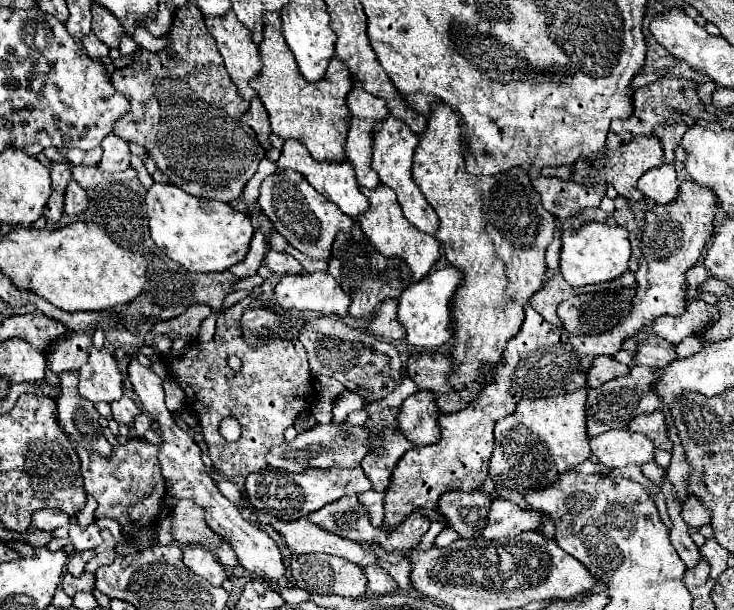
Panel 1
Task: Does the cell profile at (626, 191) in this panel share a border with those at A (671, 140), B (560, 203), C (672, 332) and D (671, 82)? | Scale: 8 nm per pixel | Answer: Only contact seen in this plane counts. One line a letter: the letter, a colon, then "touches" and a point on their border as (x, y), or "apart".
A: touches (661, 145)
B: touches (586, 185)
C: apart
D: touches (636, 137)

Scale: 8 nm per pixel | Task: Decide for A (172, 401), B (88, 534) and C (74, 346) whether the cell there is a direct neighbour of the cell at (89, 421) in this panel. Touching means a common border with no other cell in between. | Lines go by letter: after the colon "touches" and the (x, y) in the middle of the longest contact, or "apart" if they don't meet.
A: apart
B: apart
C: touches (67, 370)

